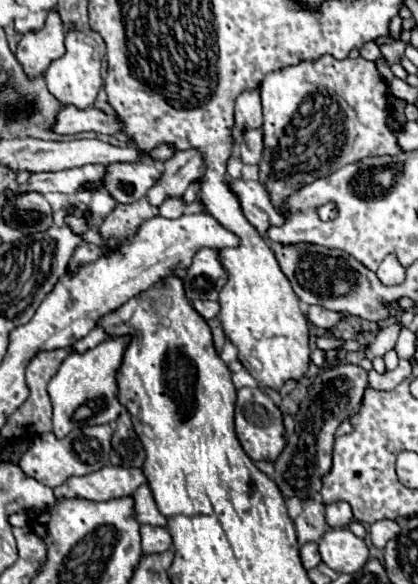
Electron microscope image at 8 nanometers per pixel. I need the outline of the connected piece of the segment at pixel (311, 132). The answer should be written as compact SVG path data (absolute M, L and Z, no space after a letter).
M324 55L314 63L298 63L298 67L286 67L272 71L260 83L262 111L264 111L264 157L260 161L260 183L266 187L272 205L282 213L290 215L286 209L286 199L320 179L322 175L330 175L344 165L358 163L366 157L380 155L400 155L402 147L394 131L388 127L390 103L388 103L388 87L382 81L376 65L362 57L358 59L334 59Z

